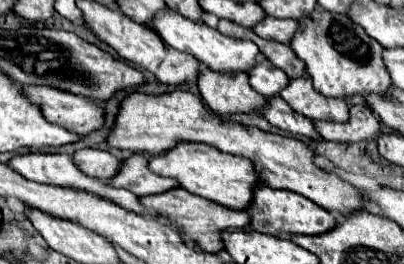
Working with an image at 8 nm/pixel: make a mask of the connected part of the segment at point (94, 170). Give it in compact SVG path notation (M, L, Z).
M96 148L78 150L74 154L74 164L88 176L100 178L100 180L110 180L120 170L120 160L114 154L106 150L96 150Z

